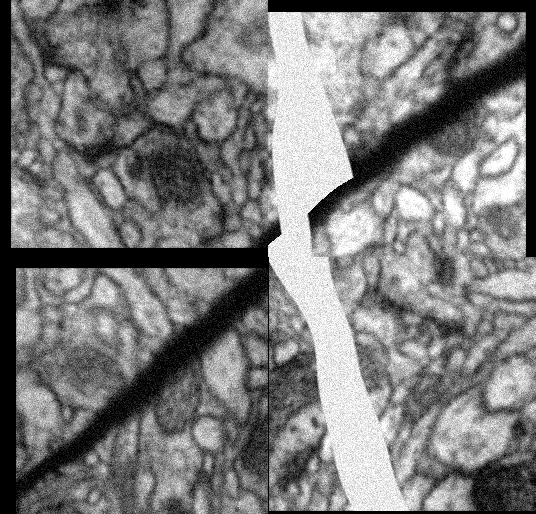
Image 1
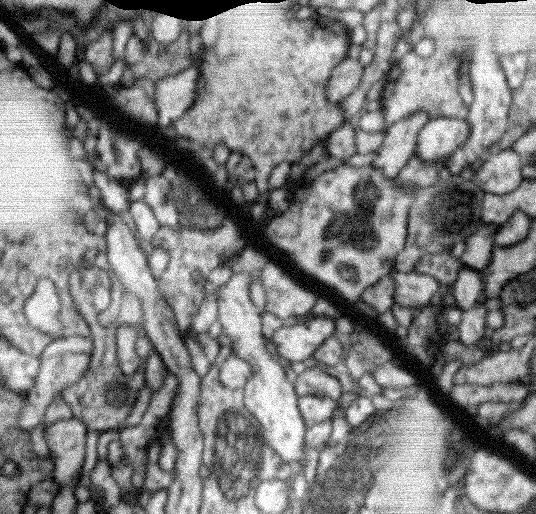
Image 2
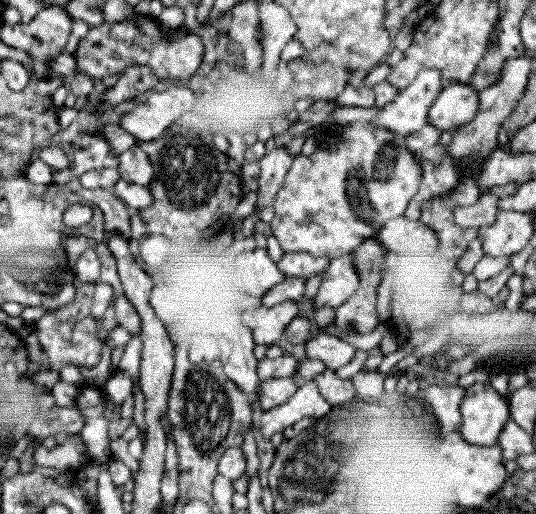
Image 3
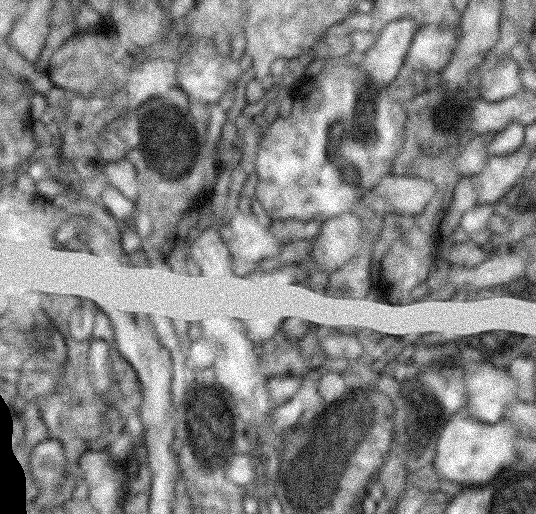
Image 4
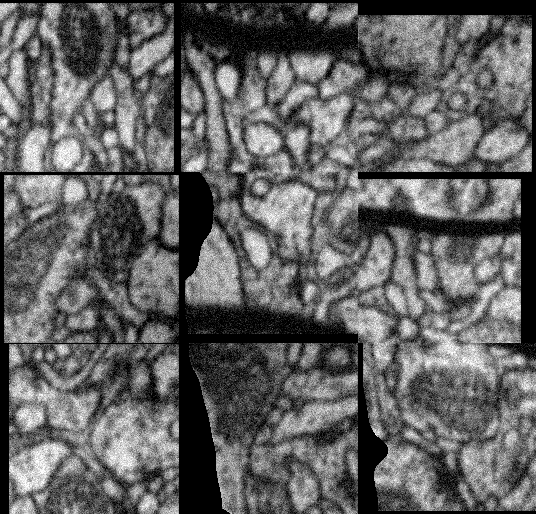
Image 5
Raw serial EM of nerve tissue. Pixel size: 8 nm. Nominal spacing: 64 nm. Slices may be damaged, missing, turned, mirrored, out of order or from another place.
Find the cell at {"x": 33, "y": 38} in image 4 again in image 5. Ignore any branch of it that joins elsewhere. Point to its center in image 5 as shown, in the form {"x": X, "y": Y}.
{"x": 288, "y": 209}

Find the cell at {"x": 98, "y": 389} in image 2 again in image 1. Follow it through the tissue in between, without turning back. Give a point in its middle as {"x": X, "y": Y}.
{"x": 82, "y": 376}

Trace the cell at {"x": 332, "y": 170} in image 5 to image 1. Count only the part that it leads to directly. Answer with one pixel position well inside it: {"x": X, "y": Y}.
{"x": 258, "y": 321}

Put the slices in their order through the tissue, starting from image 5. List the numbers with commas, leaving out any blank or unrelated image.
5, 3, 4, 2, 1

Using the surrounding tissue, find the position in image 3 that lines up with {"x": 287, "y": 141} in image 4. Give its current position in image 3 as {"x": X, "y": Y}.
{"x": 307, "y": 178}

